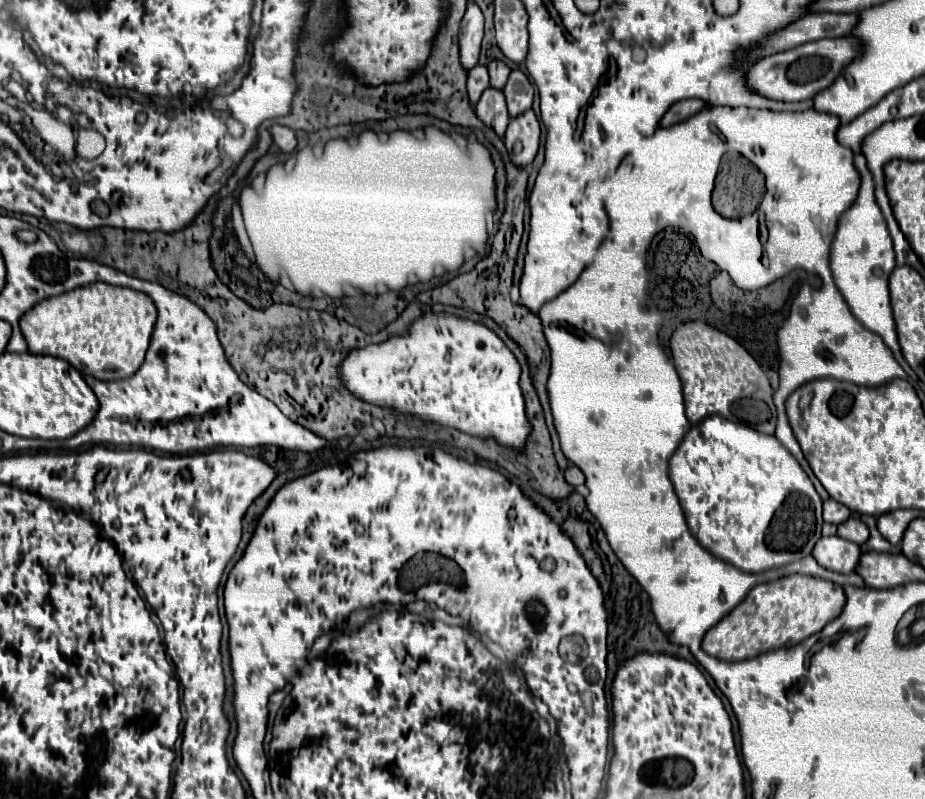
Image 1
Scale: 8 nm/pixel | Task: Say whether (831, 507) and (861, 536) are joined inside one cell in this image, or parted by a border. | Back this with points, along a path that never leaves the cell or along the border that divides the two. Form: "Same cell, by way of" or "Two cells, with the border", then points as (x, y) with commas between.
Two cells, with the border (838, 525), (843, 524), (844, 522), (846, 522), (846, 520), (849, 520), (852, 517)

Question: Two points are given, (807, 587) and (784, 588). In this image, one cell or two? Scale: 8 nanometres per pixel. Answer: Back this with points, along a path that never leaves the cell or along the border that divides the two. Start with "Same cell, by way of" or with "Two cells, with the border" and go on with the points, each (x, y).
Same cell, by way of (788, 584)

